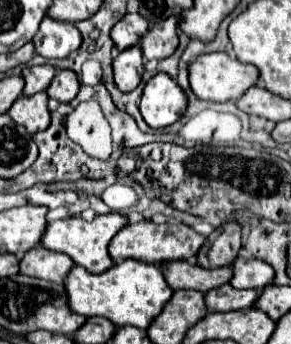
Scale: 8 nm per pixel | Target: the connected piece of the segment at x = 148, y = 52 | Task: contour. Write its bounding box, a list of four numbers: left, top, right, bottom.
[140,16,178,60]

